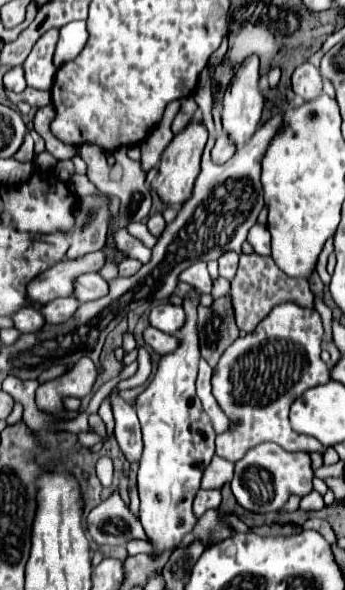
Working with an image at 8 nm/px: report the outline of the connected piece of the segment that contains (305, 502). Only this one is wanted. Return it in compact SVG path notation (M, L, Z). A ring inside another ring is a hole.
M312 491L312 493L308 493L308 495L304 495L304 497L300 499L300 509L302 509L302 511L318 511L318 509L322 509L322 507L324 507L322 495L318 495L316 491Z

